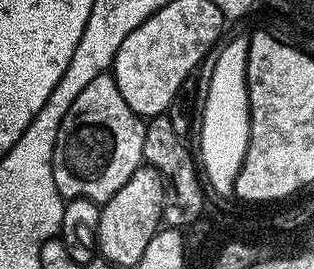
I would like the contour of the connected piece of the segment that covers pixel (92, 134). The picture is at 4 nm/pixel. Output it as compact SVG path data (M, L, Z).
M112 72L100 73L79 91L79 99L71 103L71 111L63 119L59 127L59 135L53 152L53 174L55 187L59 187L62 197L72 199L86 197L89 201L104 203L131 179L131 175L143 164L143 135L146 122L131 107L127 107L127 99L119 92Z

